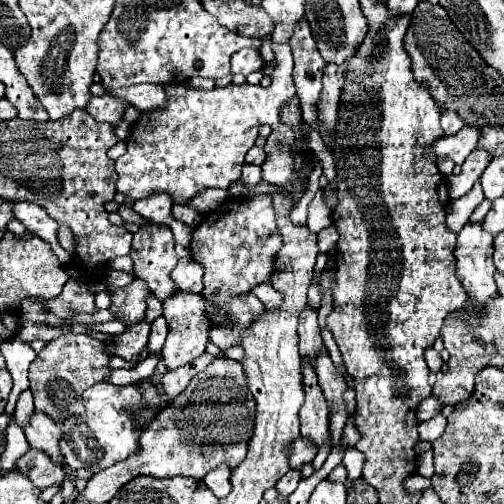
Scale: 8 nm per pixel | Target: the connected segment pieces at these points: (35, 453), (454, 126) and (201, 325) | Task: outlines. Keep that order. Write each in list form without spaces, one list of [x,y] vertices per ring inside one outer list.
[[[29,447],[29,451],[17,459],[15,469],[27,475],[27,479],[41,491],[53,485],[61,485],[65,481],[63,465],[55,463],[47,453],[33,447]]]
[[[443,107],[443,111],[441,111],[441,127],[445,129],[445,135],[457,133],[463,125],[465,125],[465,121],[463,121],[463,117],[455,109]]]
[[[181,291],[173,293],[163,303],[163,317],[167,319],[169,335],[163,345],[163,361],[167,369],[177,369],[181,365],[187,365],[195,357],[199,357],[205,351],[205,345],[209,341],[209,329],[213,327],[209,317],[205,315],[205,297],[203,295],[185,295]]]

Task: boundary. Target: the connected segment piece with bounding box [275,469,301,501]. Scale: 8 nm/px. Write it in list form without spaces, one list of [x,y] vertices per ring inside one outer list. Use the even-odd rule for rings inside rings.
[[[291,469],[289,473],[285,473],[285,475],[279,479],[279,483],[275,485],[275,489],[277,489],[277,493],[279,493],[279,499],[281,499],[281,501],[285,501],[285,499],[295,491],[295,487],[297,487],[299,479],[301,479],[301,473],[299,473],[299,471],[297,471],[297,473],[293,473],[293,469]]]

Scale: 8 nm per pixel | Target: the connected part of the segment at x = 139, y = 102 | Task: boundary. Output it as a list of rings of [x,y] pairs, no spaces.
[[[137,85],[137,87],[125,87],[125,89],[113,89],[109,91],[117,99],[127,99],[133,107],[139,111],[149,109],[161,109],[165,105],[165,89],[163,85]]]

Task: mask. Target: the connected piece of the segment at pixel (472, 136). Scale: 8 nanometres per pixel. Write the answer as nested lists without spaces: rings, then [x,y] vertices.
[[[465,125],[465,129],[461,129],[457,135],[443,137],[441,141],[435,141],[435,145],[431,145],[427,149],[427,155],[449,157],[457,165],[463,165],[467,155],[477,147],[479,135],[481,135],[479,125]]]

